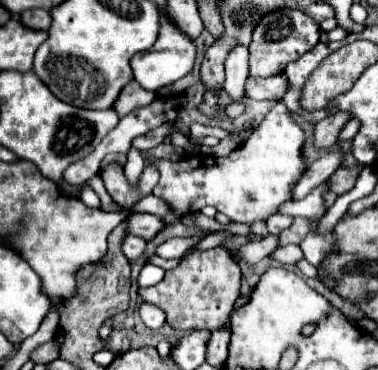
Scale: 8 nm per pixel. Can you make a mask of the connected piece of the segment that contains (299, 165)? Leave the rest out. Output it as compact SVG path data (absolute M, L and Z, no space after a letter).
M277 102L249 140L225 158L189 154L179 162L151 160L161 172L153 194L163 198L181 216L197 212L203 206L215 206L231 222L265 222L269 216L277 214L281 204L293 200L293 188L305 174L305 160L301 158L303 142L303 128L295 122L291 110Z

